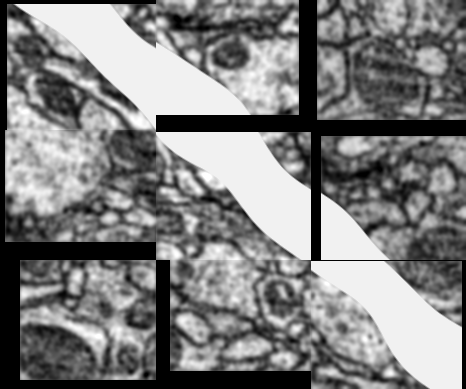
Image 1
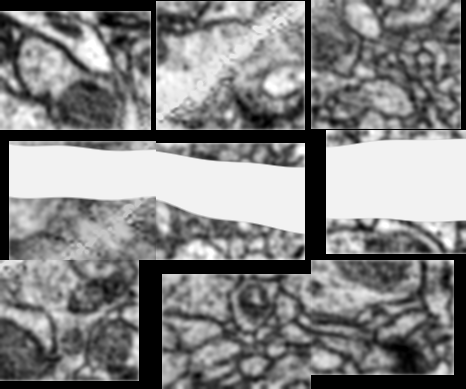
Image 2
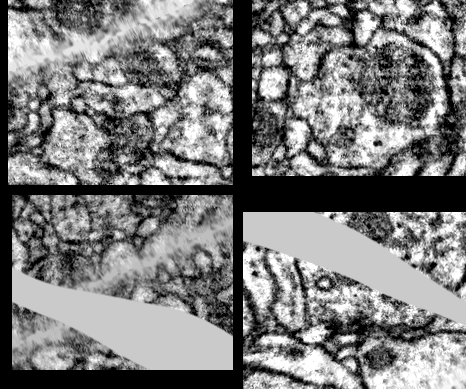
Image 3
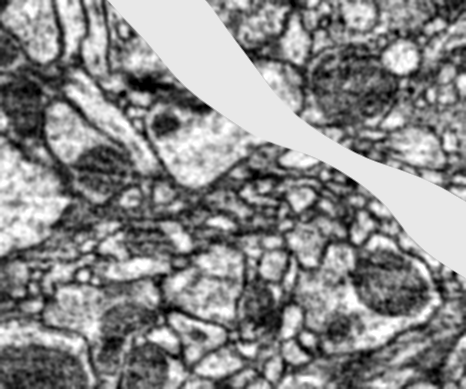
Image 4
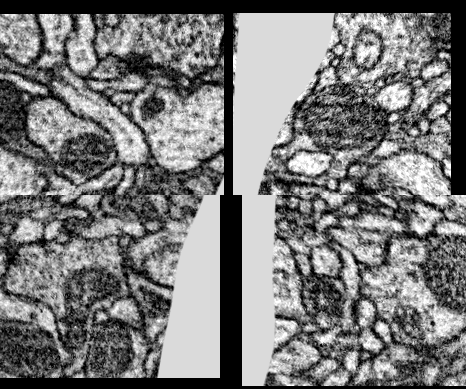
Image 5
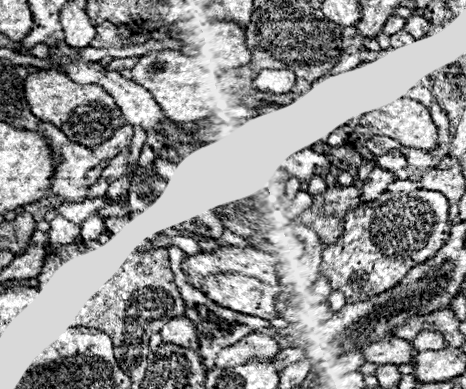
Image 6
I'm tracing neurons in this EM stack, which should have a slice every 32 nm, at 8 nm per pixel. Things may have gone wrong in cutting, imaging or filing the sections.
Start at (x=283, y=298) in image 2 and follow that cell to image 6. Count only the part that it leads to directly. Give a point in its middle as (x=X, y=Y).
(x=322, y=292)

